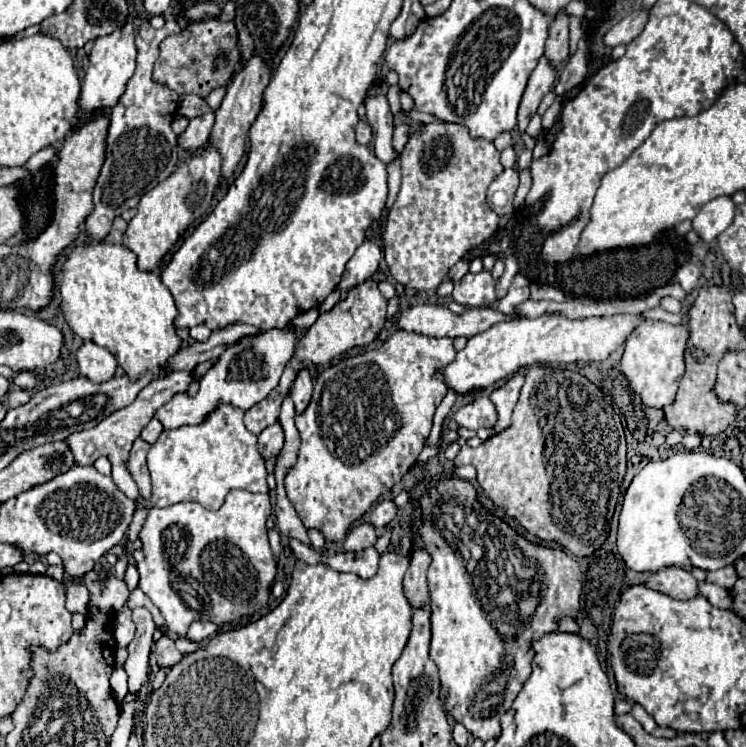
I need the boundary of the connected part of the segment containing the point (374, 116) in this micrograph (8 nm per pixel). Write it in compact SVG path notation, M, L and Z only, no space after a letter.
M366 94L364 98L364 108L366 108L366 120L376 132L374 136L374 152L382 162L390 162L396 158L396 152L392 150L392 112L388 106L388 100L384 94Z

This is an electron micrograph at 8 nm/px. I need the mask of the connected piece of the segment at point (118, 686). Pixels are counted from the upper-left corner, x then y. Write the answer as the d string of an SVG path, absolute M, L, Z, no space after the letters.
M116 668L116 670L112 672L112 678L110 678L110 688L112 688L114 698L116 698L118 702L126 696L126 690L128 690L128 686L126 686L126 672L124 672L122 668Z

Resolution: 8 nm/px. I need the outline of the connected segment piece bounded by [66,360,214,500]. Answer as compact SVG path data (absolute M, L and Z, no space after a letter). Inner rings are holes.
M208 360L208 362L198 364L198 366L196 366L194 370L190 370L190 372L170 372L170 374L166 374L166 376L162 376L162 378L156 378L156 380L152 380L152 382L138 394L138 398L136 398L130 406L126 406L126 408L110 414L106 420L102 420L102 422L100 422L98 426L94 426L92 430L84 430L84 432L70 434L66 440L68 440L68 446L70 446L72 454L74 454L76 464L84 464L84 466L86 466L86 464L94 464L96 458L106 456L106 458L112 462L112 480L116 482L116 486L118 486L128 498L138 500L138 498L140 498L138 486L136 486L136 482L132 480L132 476L130 476L130 472L128 472L128 468L126 468L126 460L128 460L128 456L130 456L130 448L132 448L134 440L140 436L140 432L144 430L144 426L150 422L150 418L154 416L154 412L156 412L162 404L166 404L172 396L176 396L176 394L180 394L180 392L186 392L192 382L202 380L202 376L204 376L212 366L214 366L214 362ZM118 438L122 438L122 448L116 446Z

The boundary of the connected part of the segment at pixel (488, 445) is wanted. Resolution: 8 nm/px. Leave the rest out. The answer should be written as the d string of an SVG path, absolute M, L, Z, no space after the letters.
M532 366L512 412L512 424L500 434L484 440L478 448L462 446L454 466L470 464L478 472L478 484L498 510L522 524L532 536L558 544L574 556L590 556L606 540L606 524L612 518L620 484L626 472L626 440L618 414L610 400L588 378L578 372Z

